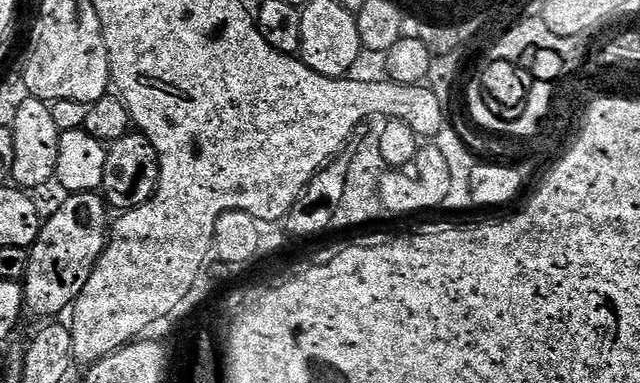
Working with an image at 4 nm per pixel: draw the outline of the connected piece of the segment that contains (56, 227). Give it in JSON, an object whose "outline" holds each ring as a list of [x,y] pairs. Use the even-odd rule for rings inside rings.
{"outline":[[[83,191],[77,195],[69,194],[65,199],[68,200],[49,219],[47,216],[43,220],[40,235],[28,253],[30,265],[26,269],[26,277],[22,286],[24,288],[24,306],[29,316],[32,314],[60,317],[63,311],[65,314],[80,296],[82,289],[86,289],[86,281],[90,281],[96,268],[96,262],[100,259],[104,248],[108,246],[110,208],[103,198],[91,191]]]}

